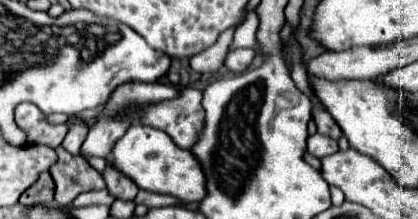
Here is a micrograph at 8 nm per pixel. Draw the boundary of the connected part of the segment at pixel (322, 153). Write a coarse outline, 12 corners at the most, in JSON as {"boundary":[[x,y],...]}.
{"boundary":[[315,133],[307,139],[307,151],[323,159],[337,153],[335,139]]}

